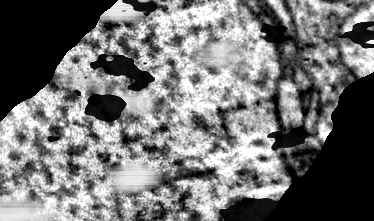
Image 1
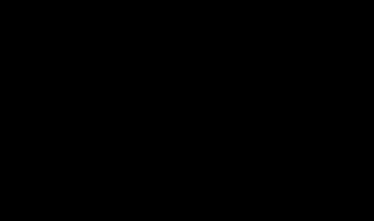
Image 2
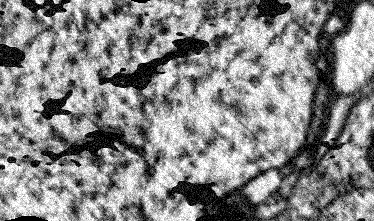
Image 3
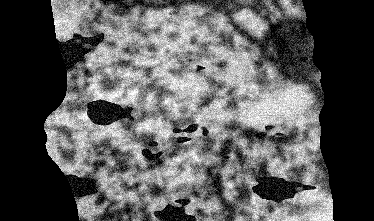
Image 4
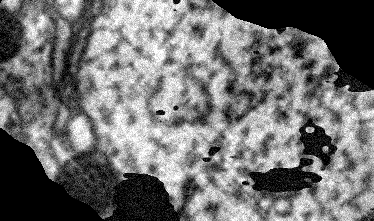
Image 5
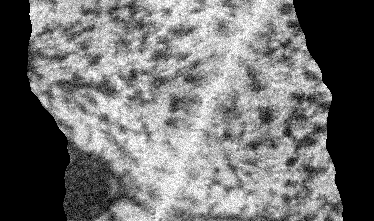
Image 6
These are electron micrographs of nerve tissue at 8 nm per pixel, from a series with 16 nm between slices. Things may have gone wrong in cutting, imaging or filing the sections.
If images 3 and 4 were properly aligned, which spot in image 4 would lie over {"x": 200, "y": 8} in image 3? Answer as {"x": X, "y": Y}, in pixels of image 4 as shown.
{"x": 76, "y": 114}

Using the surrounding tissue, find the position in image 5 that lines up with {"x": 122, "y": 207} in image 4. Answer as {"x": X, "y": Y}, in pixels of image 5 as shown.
{"x": 309, "y": 91}

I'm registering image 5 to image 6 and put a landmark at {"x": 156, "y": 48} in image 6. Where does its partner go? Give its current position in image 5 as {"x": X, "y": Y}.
{"x": 245, "y": 158}

